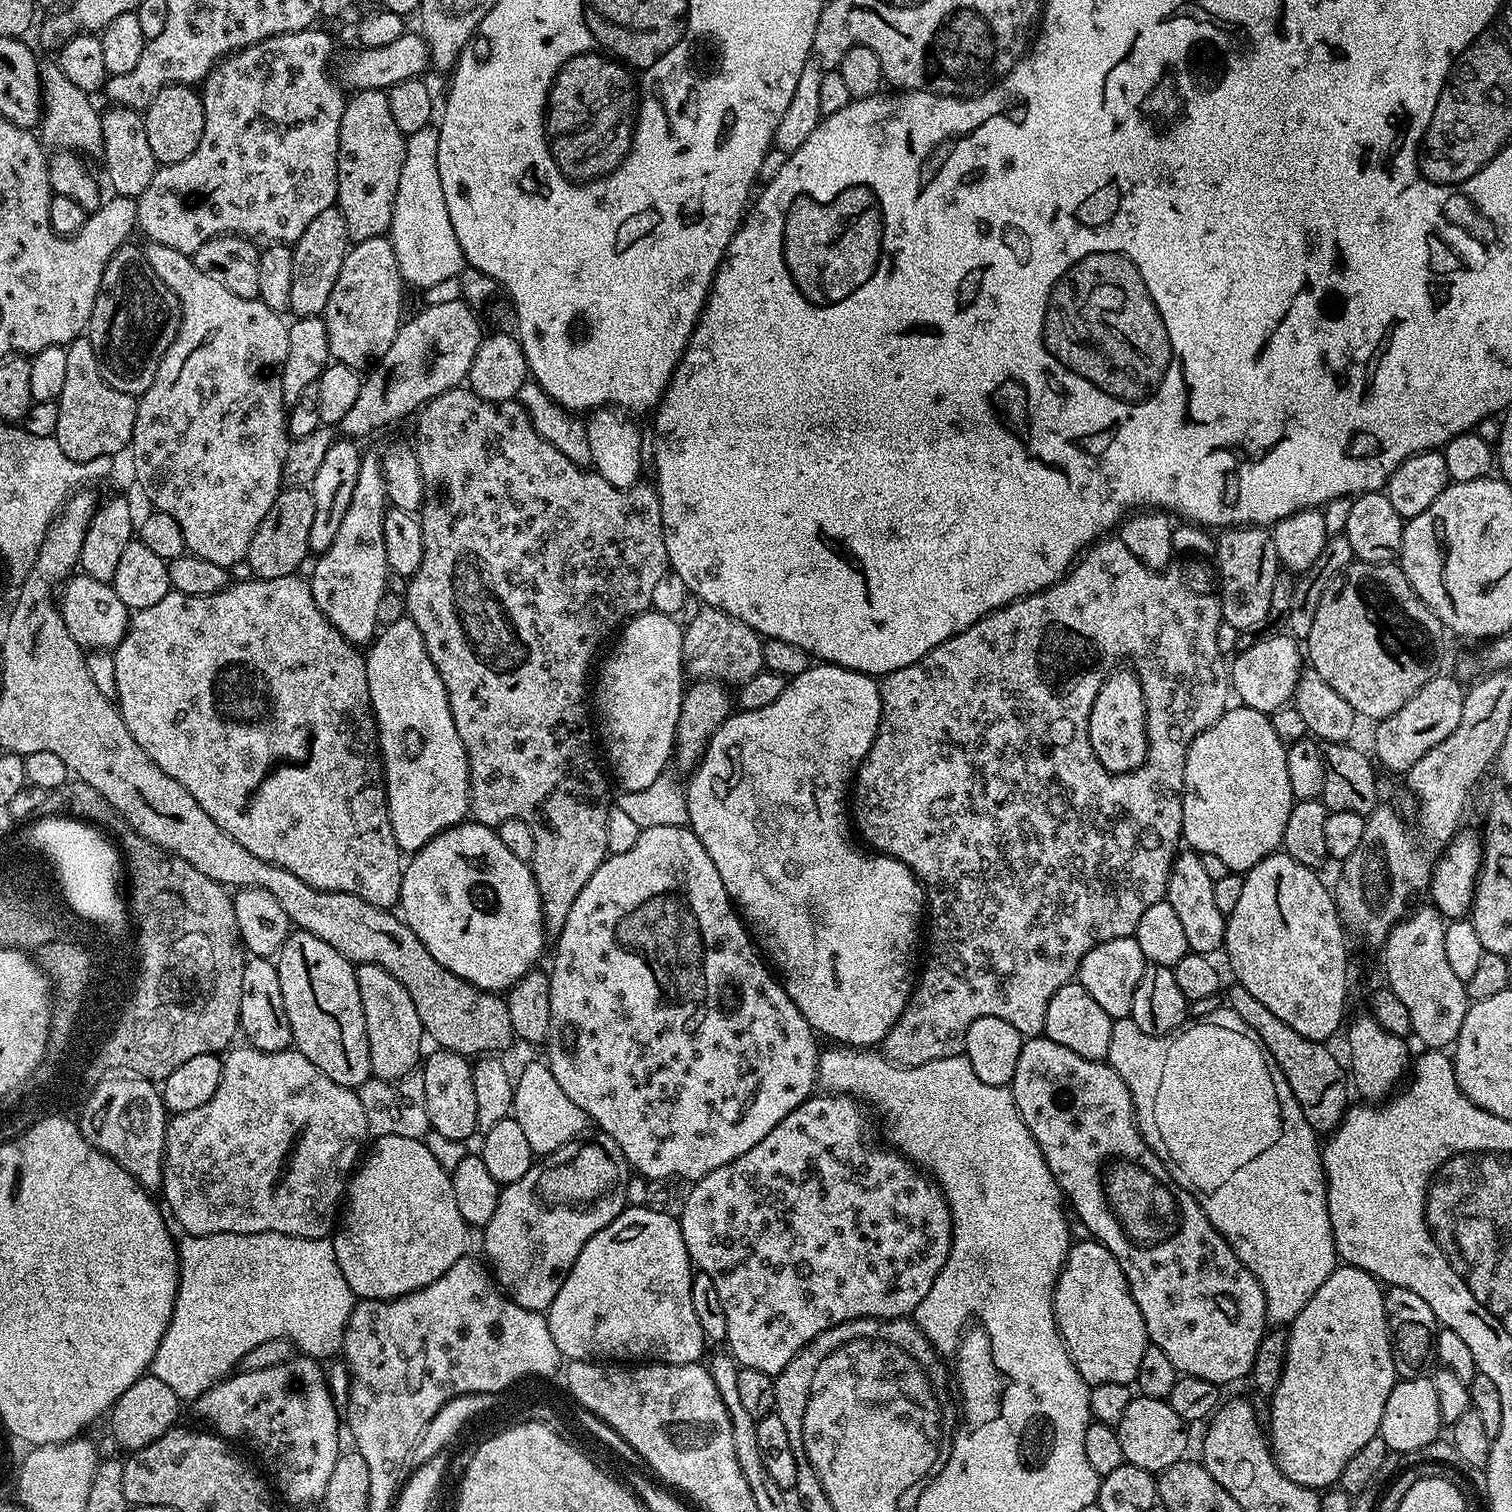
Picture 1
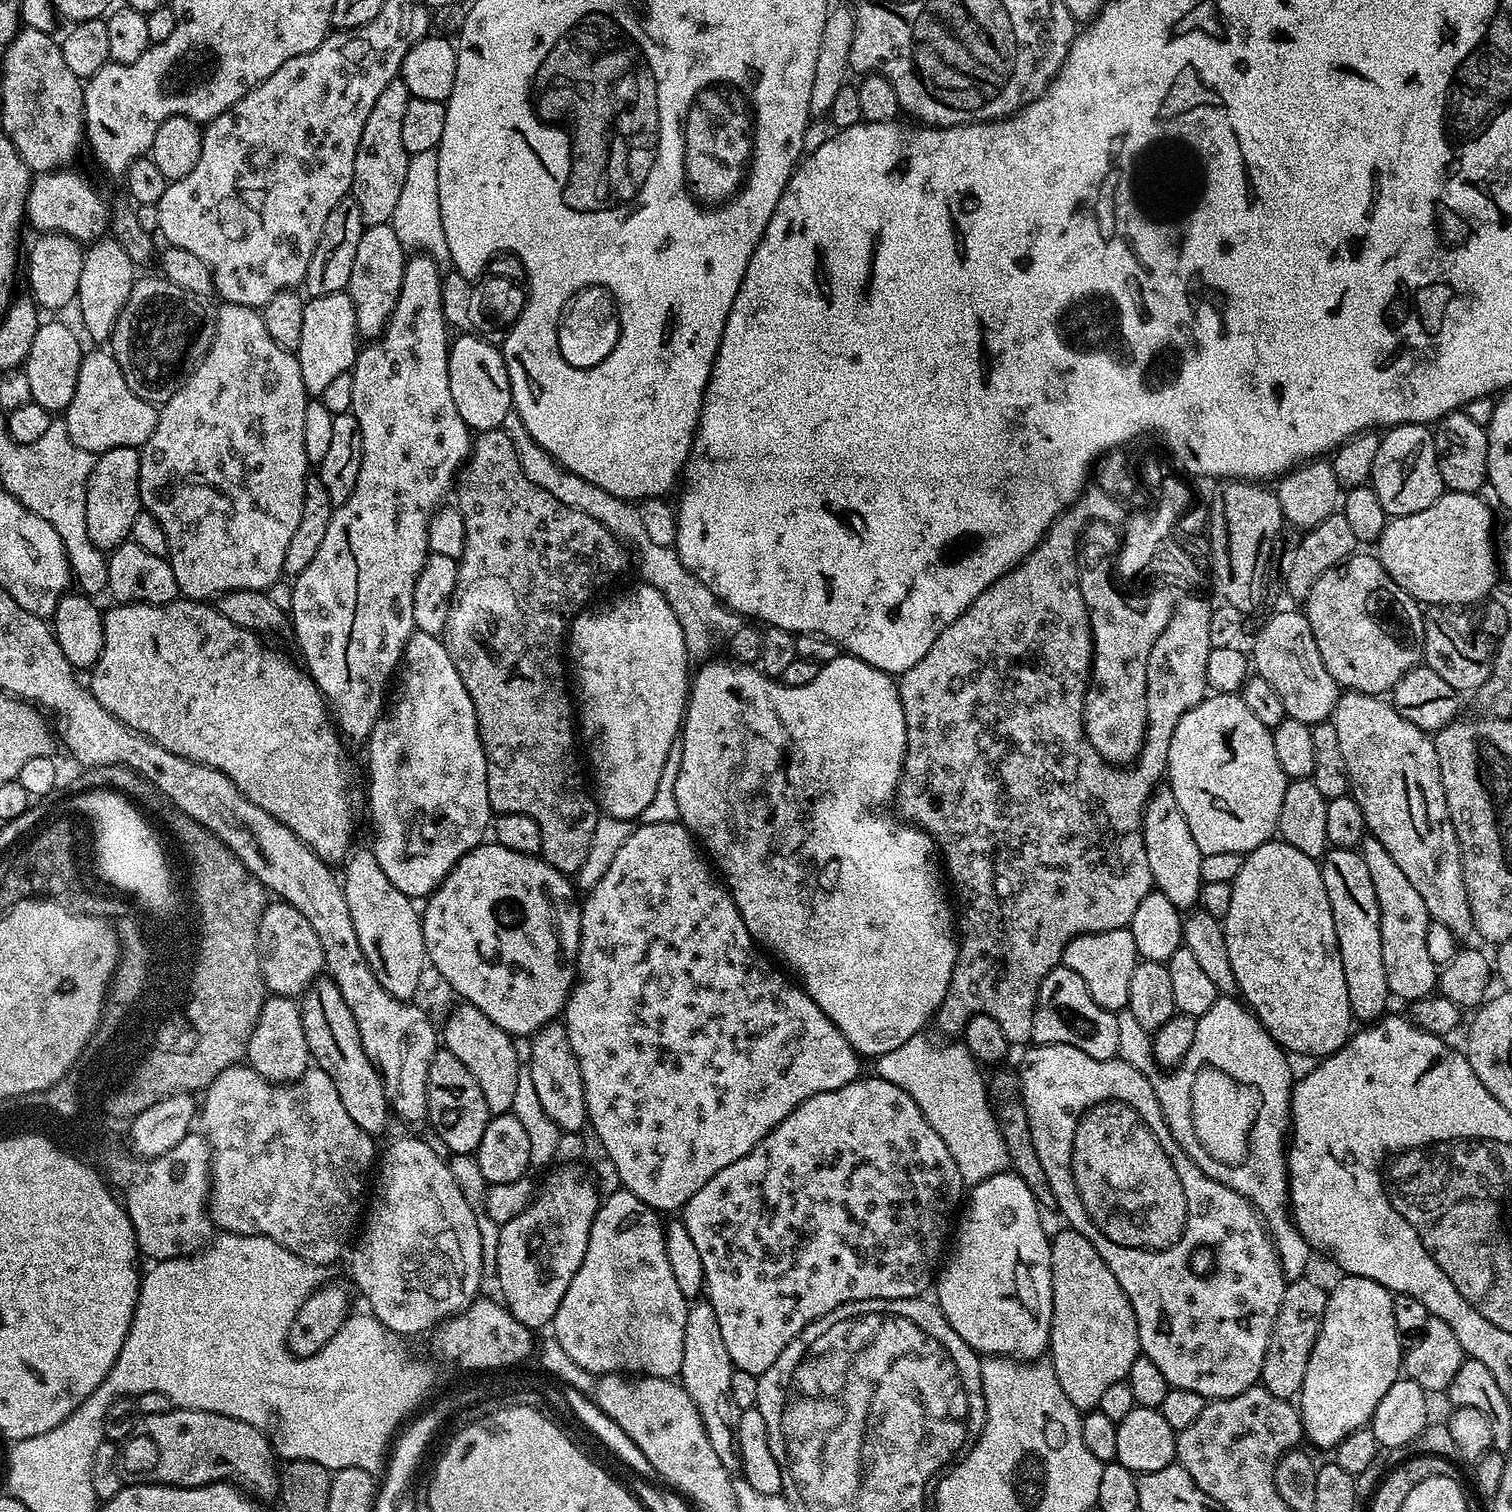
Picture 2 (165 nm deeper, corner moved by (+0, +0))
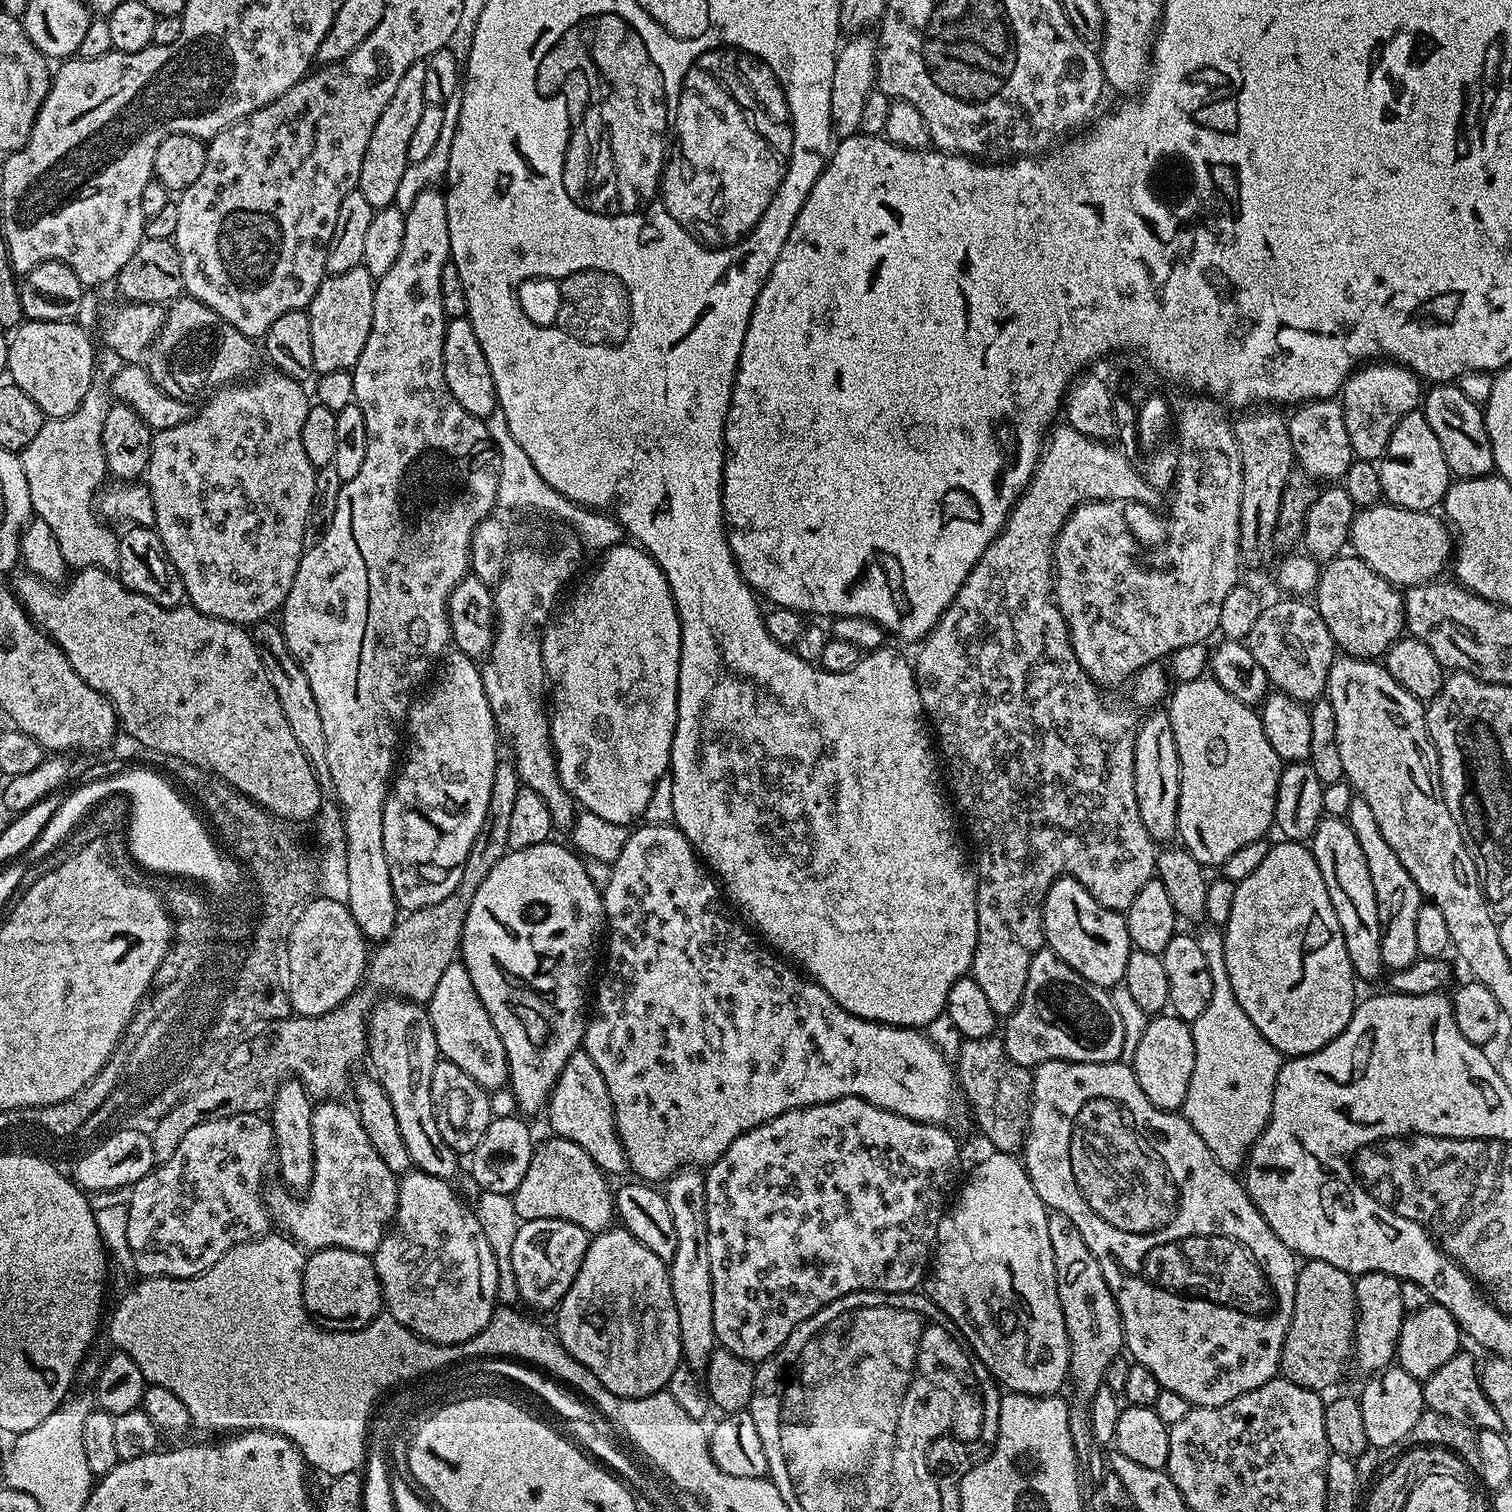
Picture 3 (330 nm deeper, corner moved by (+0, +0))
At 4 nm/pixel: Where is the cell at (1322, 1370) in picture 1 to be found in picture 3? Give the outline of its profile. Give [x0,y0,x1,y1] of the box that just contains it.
[1355,1272,1406,1374]

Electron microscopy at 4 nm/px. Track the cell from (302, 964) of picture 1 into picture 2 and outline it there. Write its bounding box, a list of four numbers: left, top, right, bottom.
[300,978,390,1137]

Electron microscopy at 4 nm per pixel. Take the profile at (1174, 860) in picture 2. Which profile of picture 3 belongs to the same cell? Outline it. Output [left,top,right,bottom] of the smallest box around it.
[1134,710,1180,842]

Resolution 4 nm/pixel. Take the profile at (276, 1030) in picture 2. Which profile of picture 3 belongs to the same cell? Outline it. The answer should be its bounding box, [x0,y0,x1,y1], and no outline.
[270,1078,314,1194]

